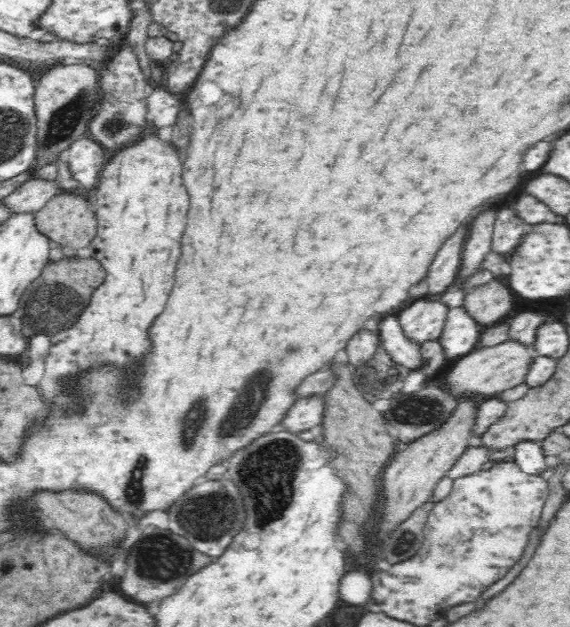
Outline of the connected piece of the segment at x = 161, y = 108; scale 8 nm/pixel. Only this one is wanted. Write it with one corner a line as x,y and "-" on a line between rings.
160,83
150,86
145,100
146,119
157,127
172,126
178,113
184,108
184,102

